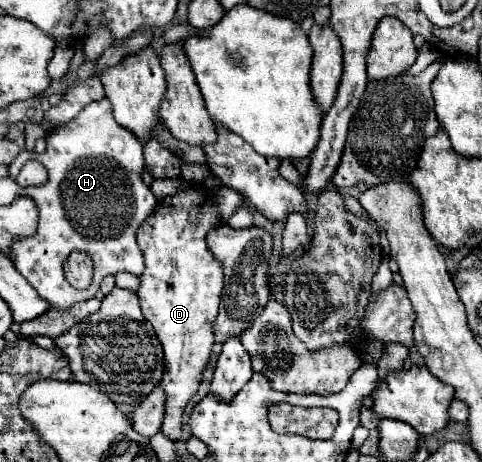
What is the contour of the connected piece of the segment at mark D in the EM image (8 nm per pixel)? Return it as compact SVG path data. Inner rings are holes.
M194 186L192 194L180 192L176 196L162 198L156 204L156 210L138 228L138 246L140 246L140 250L144 254L144 262L146 262L146 270L140 276L142 284L138 288L138 296L140 296L144 318L154 326L154 332L164 348L164 376L160 380L160 386L166 392L166 416L164 416L162 432L170 440L180 438L182 410L188 404L188 400L192 398L192 394L198 390L202 370L206 368L206 362L212 356L212 344L214 344L212 324L218 316L220 294L224 288L224 266L212 258L212 254L208 252L206 242L204 242L204 234L208 234L208 230L212 226L218 226L220 218L216 214L212 196L202 194L202 192L204 190Z

